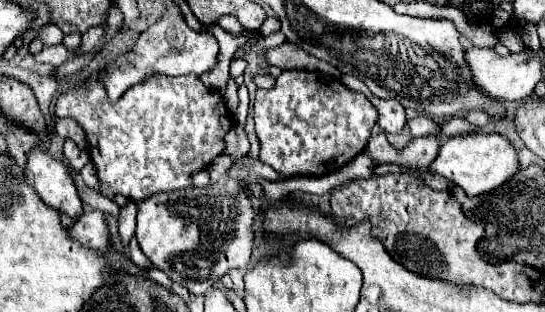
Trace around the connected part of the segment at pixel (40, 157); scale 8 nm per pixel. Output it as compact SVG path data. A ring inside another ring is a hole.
M35 146L27 152L27 170L33 176L33 186L41 200L59 210L61 214L69 214L71 218L79 218L83 212L83 202L77 194L73 176L67 166L55 160L47 150Z

